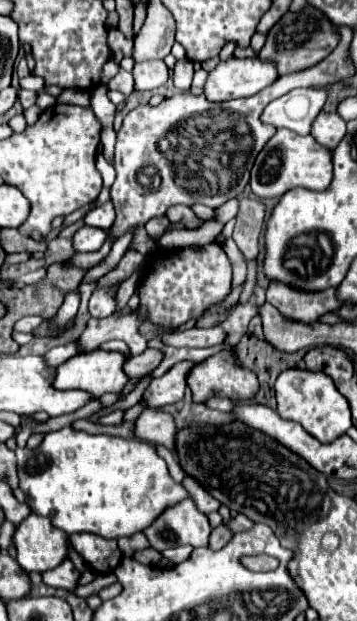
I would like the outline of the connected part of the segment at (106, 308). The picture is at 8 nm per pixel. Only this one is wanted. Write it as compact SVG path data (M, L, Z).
M96 289L90 297L90 305L88 311L92 317L108 317L116 311L116 303L114 303L114 293L116 289Z

